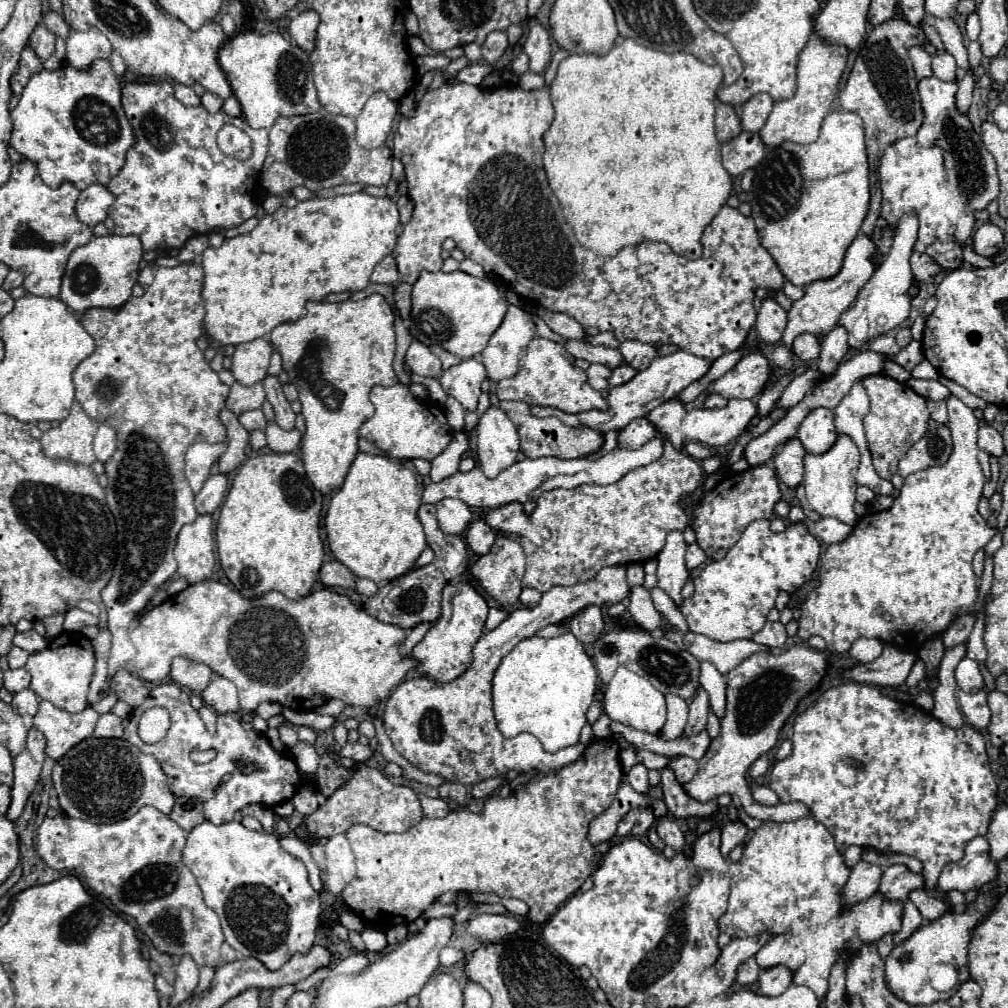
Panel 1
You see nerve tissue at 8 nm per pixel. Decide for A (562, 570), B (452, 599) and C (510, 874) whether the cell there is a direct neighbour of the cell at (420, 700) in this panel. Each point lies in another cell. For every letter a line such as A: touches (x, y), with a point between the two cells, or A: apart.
A: touches (584, 581)
B: touches (461, 673)
C: touches (565, 765)

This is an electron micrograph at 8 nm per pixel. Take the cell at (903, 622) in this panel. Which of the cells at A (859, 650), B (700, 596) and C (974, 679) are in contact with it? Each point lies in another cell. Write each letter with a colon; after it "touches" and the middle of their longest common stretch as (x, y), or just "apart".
A: touches (866, 637)
B: touches (818, 560)
C: apart

